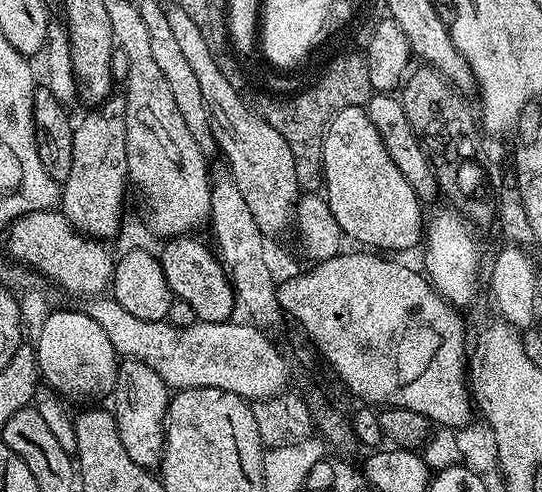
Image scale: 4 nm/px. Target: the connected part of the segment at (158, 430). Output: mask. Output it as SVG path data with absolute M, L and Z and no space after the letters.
M123 358L119 363L113 401L117 436L121 436L121 445L125 447L125 452L129 452L133 464L141 464L148 472L154 471L163 461L165 448L165 424L169 401L169 388L165 380L161 380L161 376L157 376L157 372L149 368L149 364L141 360Z

